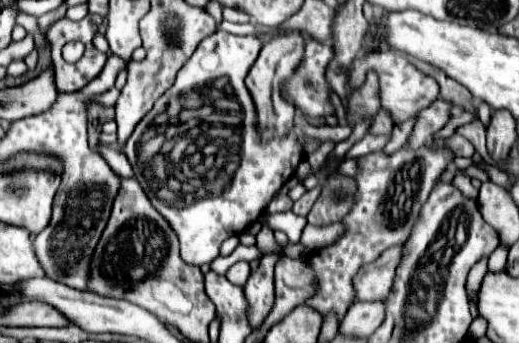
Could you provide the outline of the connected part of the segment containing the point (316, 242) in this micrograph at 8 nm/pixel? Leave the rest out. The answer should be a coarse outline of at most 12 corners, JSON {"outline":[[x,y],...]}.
{"outline":[[341,222],[329,226],[307,224],[301,244],[319,250],[343,232]]}

